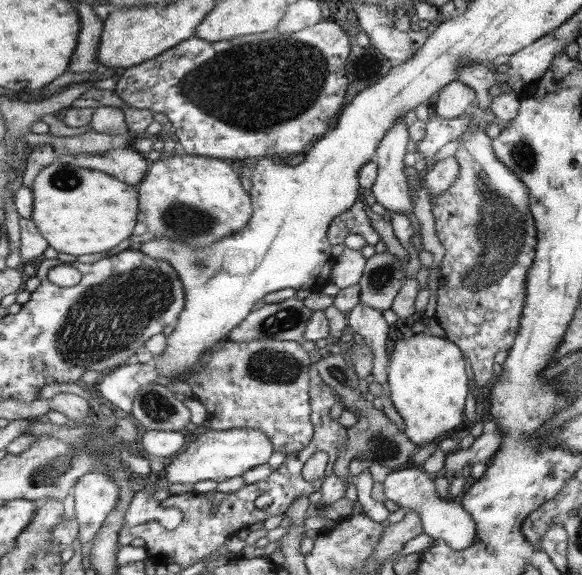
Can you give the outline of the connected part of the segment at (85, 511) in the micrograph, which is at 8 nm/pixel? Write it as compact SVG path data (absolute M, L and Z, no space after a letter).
M97 470L81 477L71 495L74 496L80 542L92 542L104 520L116 509L121 489L107 474Z

